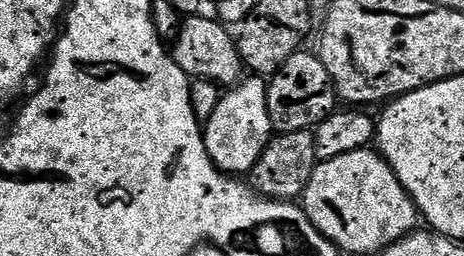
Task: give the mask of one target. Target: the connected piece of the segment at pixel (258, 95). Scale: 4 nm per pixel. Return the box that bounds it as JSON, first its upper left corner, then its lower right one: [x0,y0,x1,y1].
[204,77,272,175]

